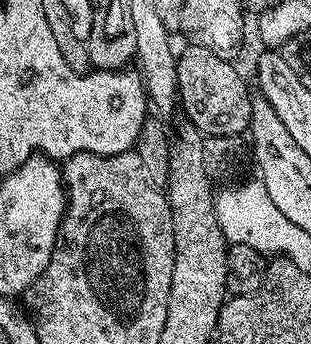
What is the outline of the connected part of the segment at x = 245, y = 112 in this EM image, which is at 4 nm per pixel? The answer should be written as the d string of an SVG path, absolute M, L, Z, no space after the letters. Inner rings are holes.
M196 43L186 44L185 50L177 53L177 96L179 98L180 112L185 112L184 116L196 127L201 134L208 137L236 138L236 133L244 134L251 123L251 107L253 97L249 89L245 86L245 81L241 78L241 73L232 64L228 57L215 55L207 47Z

